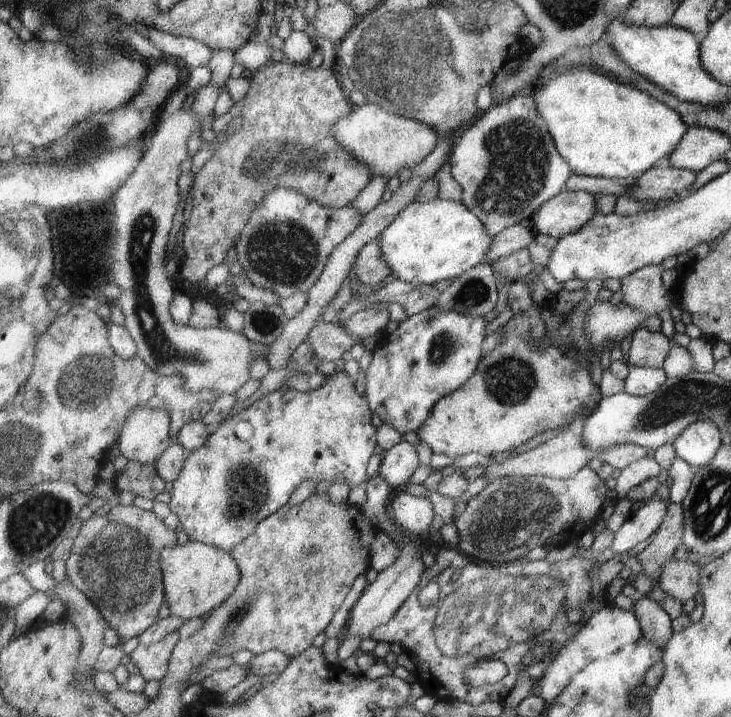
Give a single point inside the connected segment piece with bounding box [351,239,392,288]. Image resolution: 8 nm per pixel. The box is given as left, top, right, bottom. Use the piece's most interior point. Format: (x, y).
(371, 269)

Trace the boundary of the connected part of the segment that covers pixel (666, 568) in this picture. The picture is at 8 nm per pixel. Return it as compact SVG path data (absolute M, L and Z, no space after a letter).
M672 557L665 560L665 564L661 566L657 582L665 594L685 603L697 594L699 572L701 572L701 567L697 564Z

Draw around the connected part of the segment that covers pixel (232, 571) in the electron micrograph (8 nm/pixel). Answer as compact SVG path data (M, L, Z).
M189 540L182 546L165 547L160 565L168 608L171 615L183 619L206 618L212 610L229 600L241 582L240 566L230 553L199 541Z

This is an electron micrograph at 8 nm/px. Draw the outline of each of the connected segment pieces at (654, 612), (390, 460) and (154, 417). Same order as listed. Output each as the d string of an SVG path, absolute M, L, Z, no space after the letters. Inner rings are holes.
M638 595L633 608L645 638L653 642L657 648L664 648L673 631L670 627L670 618L663 608L659 608L659 604L655 604L650 595Z
M403 441L391 450L386 450L383 456L381 476L389 482L389 486L396 492L401 491L419 468L417 450L409 442Z
M137 408L125 420L118 448L122 456L131 462L153 465L172 443L169 412Z

